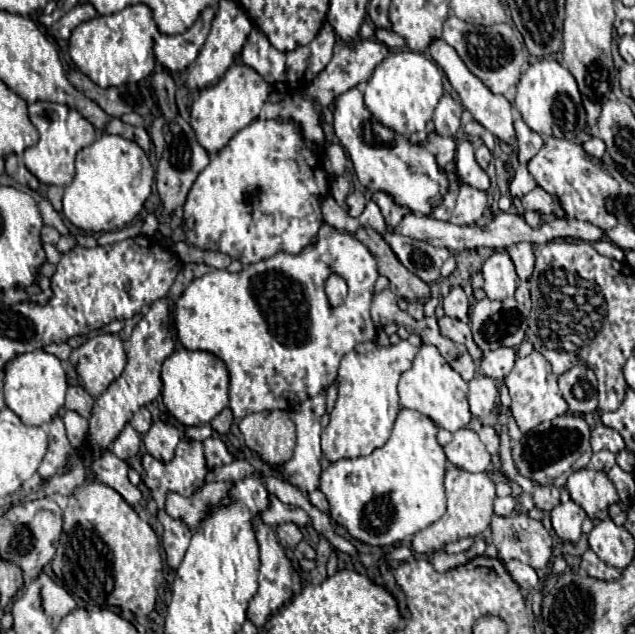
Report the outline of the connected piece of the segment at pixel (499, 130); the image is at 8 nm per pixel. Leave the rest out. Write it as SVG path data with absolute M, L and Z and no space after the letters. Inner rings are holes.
M433 40L431 46L429 46L429 54L431 58L441 66L441 70L445 72L445 76L449 78L453 90L459 94L463 106L473 114L473 118L477 122L481 122L489 132L493 132L493 136L501 138L503 142L507 144L513 144L515 142L515 128L513 128L513 110L511 110L511 104L505 96L499 96L499 94L493 94L467 66L465 62L459 58L459 54L455 52L455 48L451 48L445 40Z

